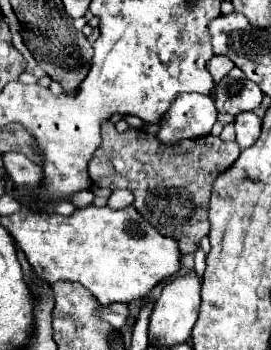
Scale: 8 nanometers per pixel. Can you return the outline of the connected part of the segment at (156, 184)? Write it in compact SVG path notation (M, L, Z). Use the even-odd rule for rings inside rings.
M112 121L102 123L102 143L94 151L88 171L96 185L130 189L134 193L134 207L148 223L162 235L172 237L182 253L194 253L200 239L208 235L208 203L214 179L226 171L240 155L236 143L222 141L220 137L206 135L202 139L184 139L174 147L162 145L154 135L142 129L128 129L118 133ZM124 147L124 169L118 169L118 159L122 159Z

